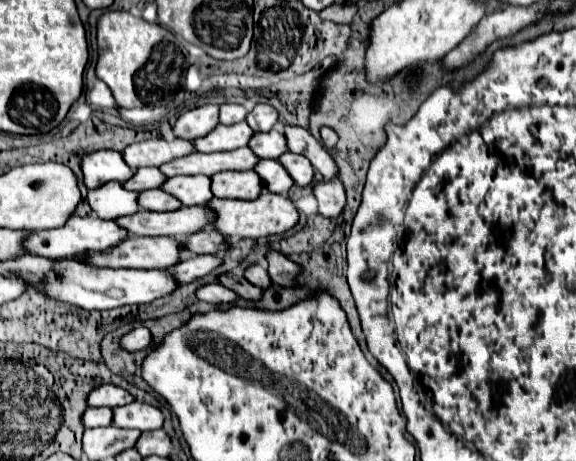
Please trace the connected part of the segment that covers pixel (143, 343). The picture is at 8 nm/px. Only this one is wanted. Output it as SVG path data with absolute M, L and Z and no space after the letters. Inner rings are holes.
M138 326L134 330L130 330L128 334L124 334L120 338L120 346L128 352L136 352L136 350L142 350L150 344L150 330L146 330L144 326Z

